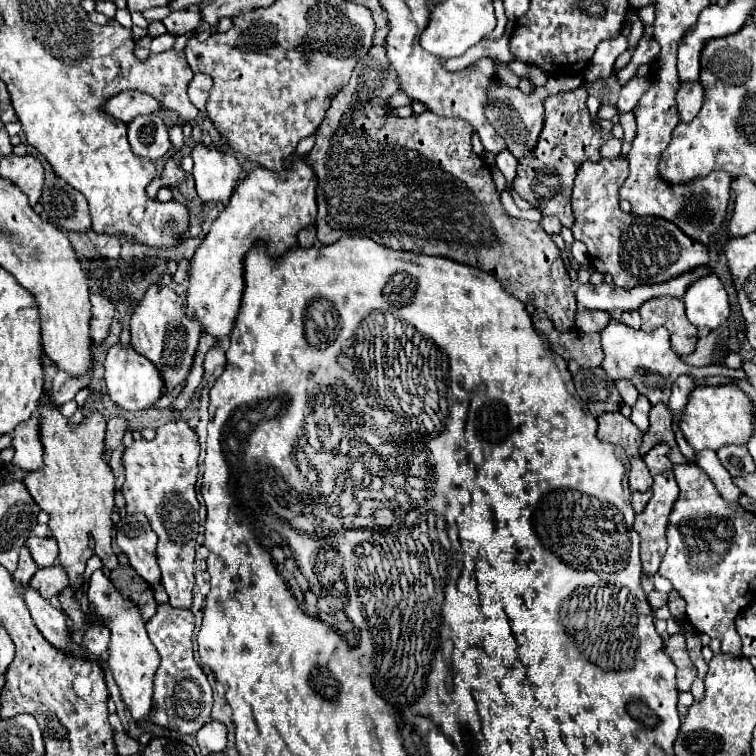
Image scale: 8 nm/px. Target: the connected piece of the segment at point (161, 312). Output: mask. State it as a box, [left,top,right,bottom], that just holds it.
[131,284,201,392]

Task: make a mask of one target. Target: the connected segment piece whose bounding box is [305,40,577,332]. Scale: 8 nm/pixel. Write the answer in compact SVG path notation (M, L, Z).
M375 40L375 44L369 50L369 54L355 66L349 84L343 86L335 94L335 98L331 102L331 108L327 110L325 122L319 126L319 130L315 134L315 146L313 146L313 150L305 158L305 162L315 170L315 176L317 176L317 192L315 192L317 194L317 218L315 218L317 242L323 244L323 246L329 246L329 244L337 242L341 238L341 232L343 232L343 236L367 236L367 238L375 240L377 244L387 246L391 250L403 250L403 252L413 252L413 254L429 254L429 256L443 256L443 258L449 258L449 260L455 260L455 262L479 268L479 270L491 274L495 280L499 280L501 286L503 286L503 290L509 292L509 294L513 294L523 304L533 304L535 308L543 310L551 318L553 326L559 332L565 332L565 330L573 328L573 318L575 318L575 312L577 312L577 300L575 300L575 296L571 292L571 280L569 280L567 270L563 266L559 248L555 246L555 242L551 240L551 236L541 228L539 222L527 222L527 220L511 218L503 210L503 206L499 202L499 194L497 194L495 184L491 180L489 166L471 148L471 134L473 134L471 124L467 120L461 120L461 118L439 118L437 114L431 114L431 112L415 114L415 116L409 116L409 118L395 116L395 114L389 112L389 108L391 108L389 106L389 98L397 90L399 90L399 78L395 78L395 72L391 70L391 64L387 62L385 44Z

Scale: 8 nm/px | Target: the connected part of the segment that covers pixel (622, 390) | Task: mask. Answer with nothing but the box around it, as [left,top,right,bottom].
[615,380,639,406]

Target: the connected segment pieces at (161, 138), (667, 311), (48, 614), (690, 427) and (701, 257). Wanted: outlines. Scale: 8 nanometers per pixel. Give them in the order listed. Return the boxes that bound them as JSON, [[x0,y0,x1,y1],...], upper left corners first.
[[127,114,171,160],[641,298,697,356],[23,586,71,652],[679,384,755,450],[571,156,707,288]]

